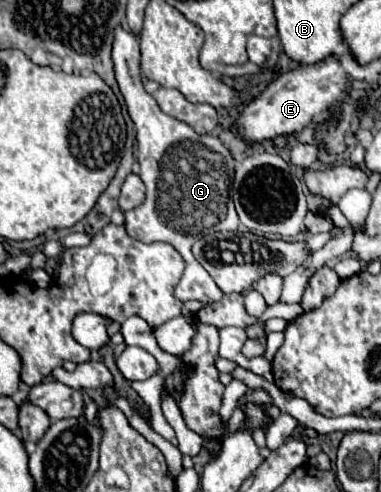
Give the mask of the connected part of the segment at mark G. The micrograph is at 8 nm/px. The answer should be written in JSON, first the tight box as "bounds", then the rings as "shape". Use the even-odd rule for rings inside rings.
{"bounds":[112,26,240,304],"shape":[[[124,26],[114,28],[112,62],[118,88],[136,128],[140,178],[146,186],[146,200],[140,206],[124,212],[126,232],[130,238],[144,244],[166,242],[178,250],[186,262],[184,274],[174,288],[174,296],[178,300],[198,300],[202,304],[220,300],[224,294],[218,290],[208,272],[198,264],[198,260],[194,260],[190,248],[194,240],[204,234],[220,230],[234,232],[240,224],[234,202],[228,194],[230,178],[234,172],[234,158],[216,136],[196,134],[186,122],[180,122],[158,108],[156,100],[144,90],[140,80],[142,74],[138,36]]]}

